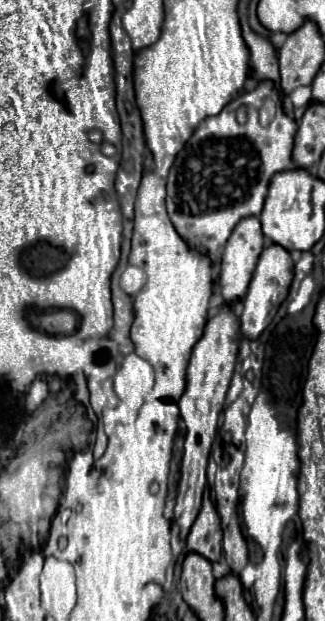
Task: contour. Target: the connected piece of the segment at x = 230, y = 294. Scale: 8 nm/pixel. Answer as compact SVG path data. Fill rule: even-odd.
M257 217L241 219L225 243L221 253L219 287L223 301L231 303L231 307L245 295L263 245L265 237Z

